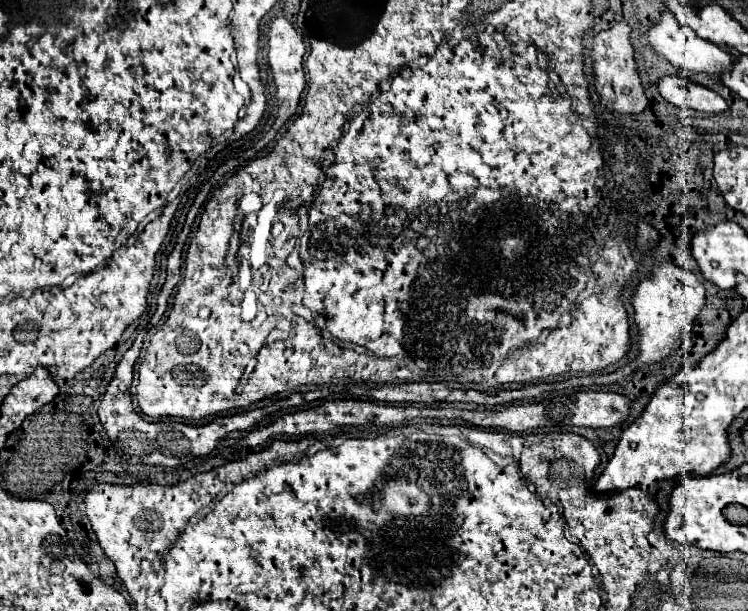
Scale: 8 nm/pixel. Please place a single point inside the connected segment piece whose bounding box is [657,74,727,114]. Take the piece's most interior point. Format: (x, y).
(679, 91)

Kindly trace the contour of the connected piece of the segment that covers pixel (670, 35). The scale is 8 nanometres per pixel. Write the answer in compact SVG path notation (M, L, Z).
M661 12L657 20L651 22L645 36L647 36L647 42L653 46L653 50L659 52L665 60L669 60L679 70L687 70L695 74L701 72L701 74L709 74L711 78L719 80L719 72L731 66L731 56L727 52L723 52L717 44L705 38L699 38L691 28L683 26L671 12Z

